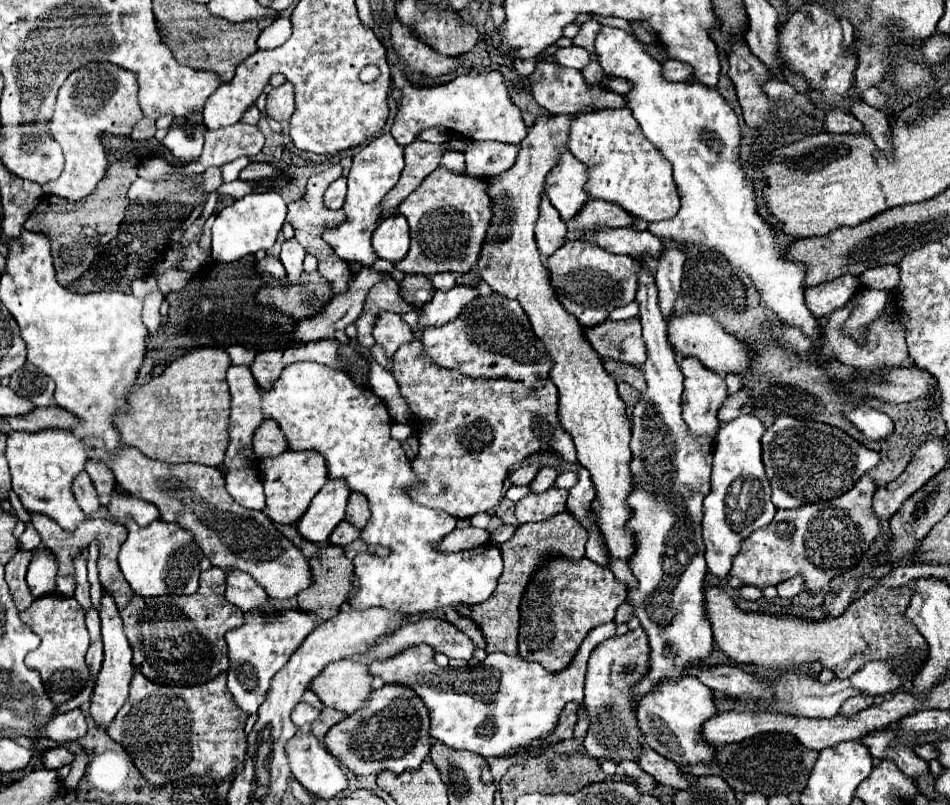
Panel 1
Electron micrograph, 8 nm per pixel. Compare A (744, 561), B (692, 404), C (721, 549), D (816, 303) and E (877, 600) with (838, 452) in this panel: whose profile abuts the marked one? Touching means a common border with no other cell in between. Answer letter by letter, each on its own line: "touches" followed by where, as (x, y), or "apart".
A: touches (823, 501)
B: apart
C: touches (765, 471)
D: apart
E: apart

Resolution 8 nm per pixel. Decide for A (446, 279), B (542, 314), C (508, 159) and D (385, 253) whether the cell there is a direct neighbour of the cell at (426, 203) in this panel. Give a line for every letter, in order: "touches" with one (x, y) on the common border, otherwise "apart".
A: touches (445, 271)
B: touches (490, 220)
C: touches (475, 176)
D: touches (409, 234)

